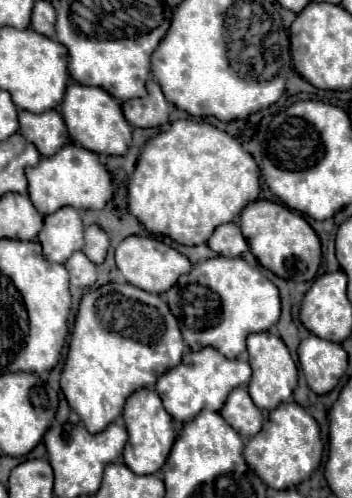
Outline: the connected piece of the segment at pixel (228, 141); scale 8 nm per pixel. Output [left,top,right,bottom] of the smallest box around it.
[128,119,260,245]

